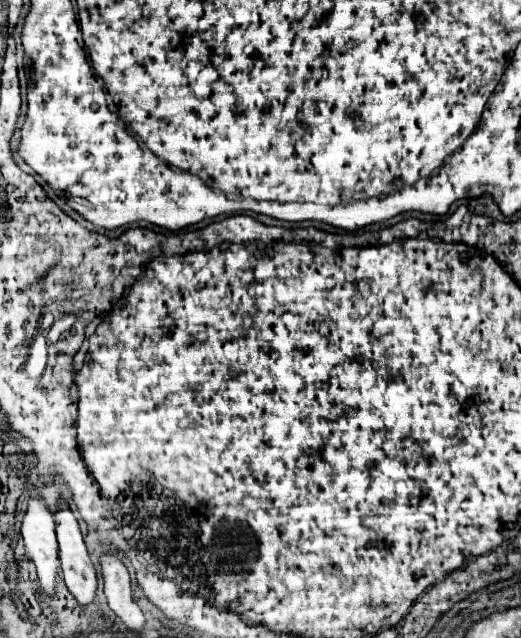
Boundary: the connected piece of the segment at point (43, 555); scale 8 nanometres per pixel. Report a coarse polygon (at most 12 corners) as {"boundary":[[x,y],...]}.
{"boundary":[[36,490],[22,522],[42,590],[60,574],[54,516]]}

